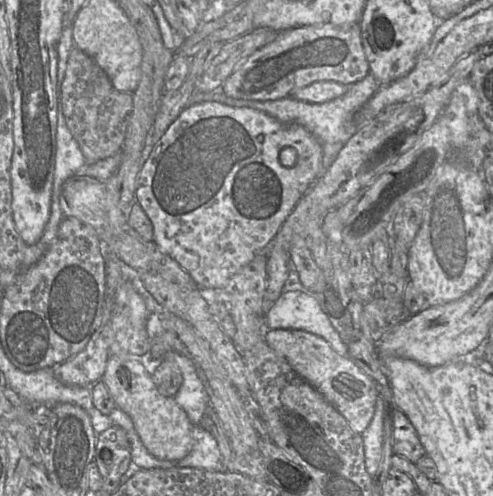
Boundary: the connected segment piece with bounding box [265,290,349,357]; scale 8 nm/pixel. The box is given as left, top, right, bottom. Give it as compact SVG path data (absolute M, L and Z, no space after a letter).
M285 290L268 310L265 317L266 330L298 329L315 334L325 341L341 356L348 356L346 344L338 331L332 326L326 314L322 311L317 299L311 293L296 290Z

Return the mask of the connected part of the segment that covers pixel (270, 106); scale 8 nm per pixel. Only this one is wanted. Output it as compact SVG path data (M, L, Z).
M368 73L362 80L349 86L340 97L325 103L309 103L295 98L282 98L270 101L251 101L226 96L221 89L212 92L194 92L187 106L204 101L216 101L232 107L250 107L260 110L282 123L295 123L309 130L321 143L323 150L322 171L326 171L346 142L359 130L355 123L357 111L373 96L380 84Z

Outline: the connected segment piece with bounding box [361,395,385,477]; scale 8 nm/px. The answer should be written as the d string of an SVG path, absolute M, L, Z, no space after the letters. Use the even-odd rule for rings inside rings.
M379 395L376 401L374 416L361 434L364 446L365 468L367 473L373 477L378 470L382 457L382 448L384 443L384 400Z

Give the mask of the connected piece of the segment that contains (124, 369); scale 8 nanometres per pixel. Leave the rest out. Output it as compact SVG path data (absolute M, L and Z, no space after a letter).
M109 356L102 382L113 397L116 408L132 419L135 430L150 454L161 460L180 460L189 454L193 447L193 424L174 397L159 393L152 375L140 361Z

